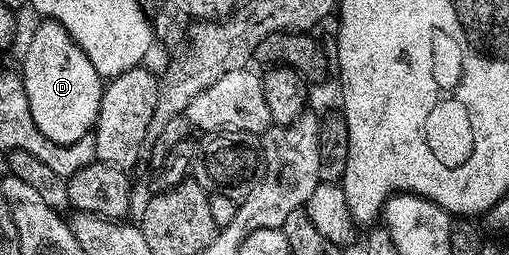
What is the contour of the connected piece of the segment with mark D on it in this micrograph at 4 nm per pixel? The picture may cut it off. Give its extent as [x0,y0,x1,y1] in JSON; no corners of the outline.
[21,19,105,146]

